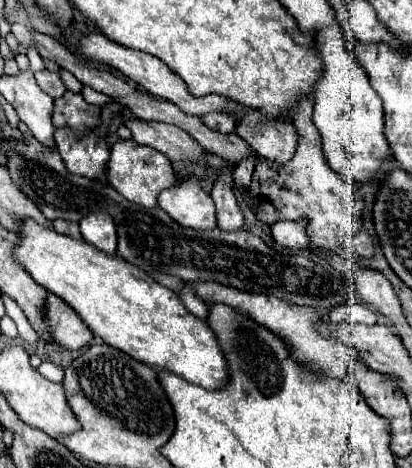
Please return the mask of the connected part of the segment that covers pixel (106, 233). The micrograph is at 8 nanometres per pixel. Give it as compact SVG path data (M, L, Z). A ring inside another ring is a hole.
M86 216L80 222L80 234L86 242L104 250L106 254L116 252L116 228L110 216Z

